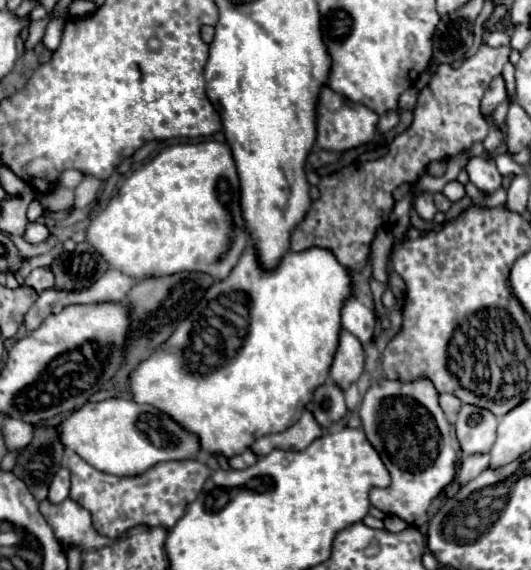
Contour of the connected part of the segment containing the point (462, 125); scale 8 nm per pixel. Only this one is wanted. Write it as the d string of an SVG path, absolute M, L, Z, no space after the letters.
M482 44L458 70L448 64L440 64L430 84L418 96L410 128L392 140L386 156L372 162L350 164L320 180L320 198L312 204L304 222L294 230L290 250L304 252L304 248L324 248L330 250L344 268L362 270L376 230L388 224L388 216L394 206L394 188L404 182L414 182L432 160L450 158L470 148L476 140L484 140L488 124L480 114L480 98L490 82L502 74L510 52L511 47L508 46L494 50Z

